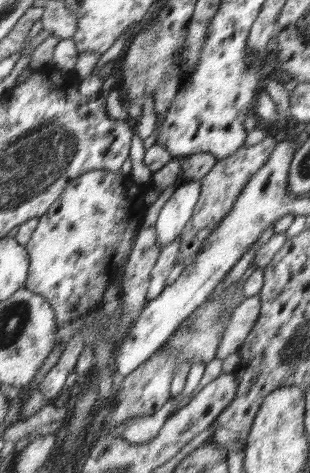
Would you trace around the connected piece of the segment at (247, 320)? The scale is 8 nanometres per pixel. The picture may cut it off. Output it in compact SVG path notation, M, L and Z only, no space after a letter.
M256 294L245 298L243 302L232 312L229 328L225 330L223 338L219 341L214 358L222 361L240 350L243 341L247 339L251 328L256 324L261 308L261 297Z

